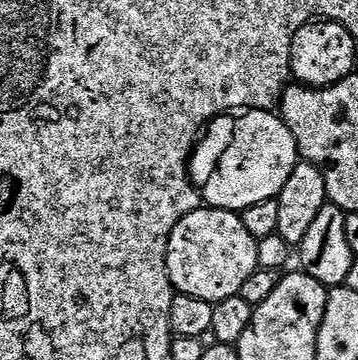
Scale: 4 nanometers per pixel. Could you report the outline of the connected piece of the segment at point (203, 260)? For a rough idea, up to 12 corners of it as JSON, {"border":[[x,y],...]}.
{"border":[[199,206],[168,241],[175,292],[212,304],[259,270],[239,212]]}

